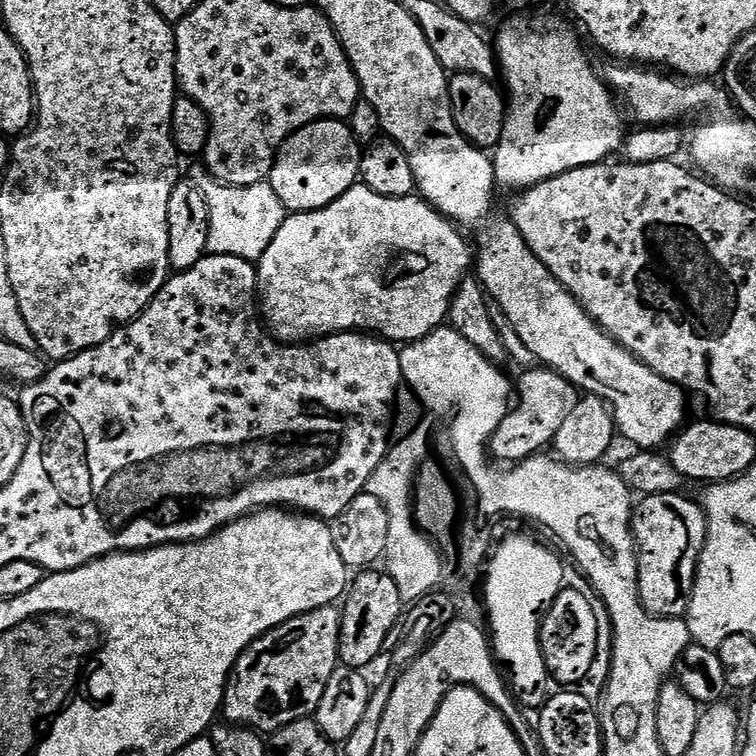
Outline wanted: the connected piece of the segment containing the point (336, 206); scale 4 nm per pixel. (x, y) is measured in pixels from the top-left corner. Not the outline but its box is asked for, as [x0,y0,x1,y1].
[256,182,474,346]

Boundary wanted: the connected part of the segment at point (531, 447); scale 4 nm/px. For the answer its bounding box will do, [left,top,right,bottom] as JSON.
[490,366,582,462]

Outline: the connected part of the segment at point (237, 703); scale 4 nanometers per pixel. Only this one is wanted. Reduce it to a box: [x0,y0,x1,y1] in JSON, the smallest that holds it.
[222,607,340,734]

